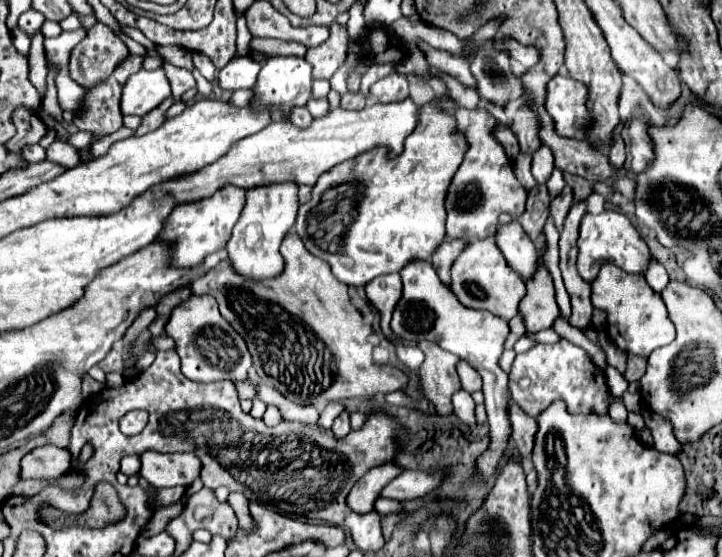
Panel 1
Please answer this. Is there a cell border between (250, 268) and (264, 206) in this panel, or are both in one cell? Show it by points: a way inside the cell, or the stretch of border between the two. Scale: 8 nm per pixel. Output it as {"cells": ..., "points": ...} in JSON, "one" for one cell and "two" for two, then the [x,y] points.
{"cells":"one","points":[[248,265],[269,260]]}

